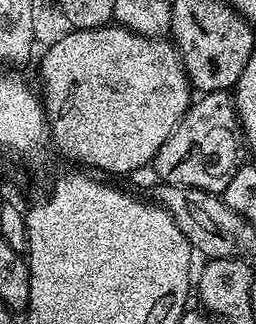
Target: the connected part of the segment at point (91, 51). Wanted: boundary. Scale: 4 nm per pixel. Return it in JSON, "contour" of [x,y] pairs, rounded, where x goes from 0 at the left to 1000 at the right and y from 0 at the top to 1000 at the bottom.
{"contour":[[[449,77],[277,90],[168,164],[148,269],[164,284],[172,355],[195,383],[199,451],[207,441],[266,491],[348,503],[328,506],[348,519],[379,515],[438,540],[500,540],[574,519],[758,306],[719,191],[652,117],[555,114]]]}

